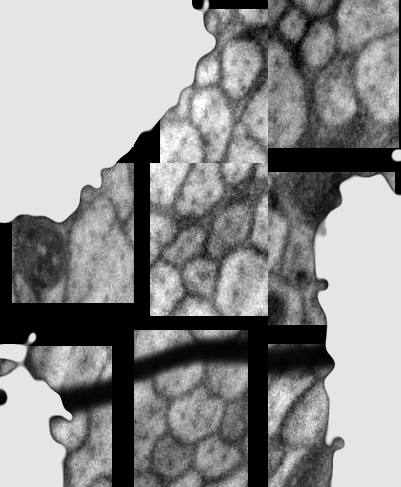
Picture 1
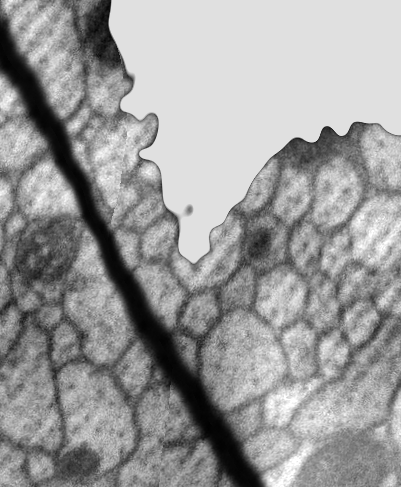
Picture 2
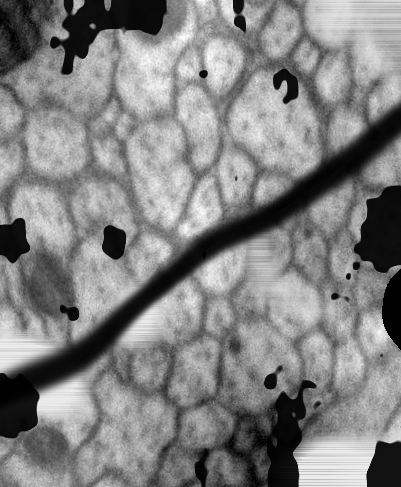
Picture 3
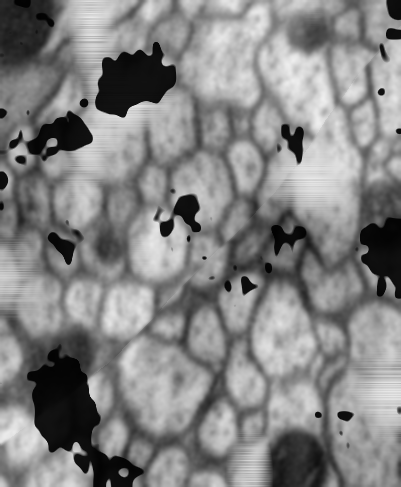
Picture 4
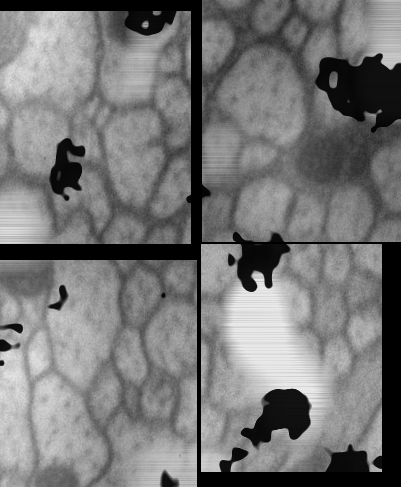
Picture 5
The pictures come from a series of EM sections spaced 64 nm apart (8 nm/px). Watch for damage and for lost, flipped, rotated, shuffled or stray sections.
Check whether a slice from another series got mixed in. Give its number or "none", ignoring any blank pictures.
none

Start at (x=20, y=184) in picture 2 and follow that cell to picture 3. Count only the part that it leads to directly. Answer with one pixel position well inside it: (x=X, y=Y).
(x=39, y=220)

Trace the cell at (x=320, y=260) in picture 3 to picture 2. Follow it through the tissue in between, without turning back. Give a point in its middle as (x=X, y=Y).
(x=304, y=243)

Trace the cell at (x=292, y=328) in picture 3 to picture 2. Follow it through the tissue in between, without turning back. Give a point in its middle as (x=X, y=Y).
(x=280, y=297)

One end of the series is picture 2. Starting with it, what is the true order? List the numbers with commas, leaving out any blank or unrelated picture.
2, 4, 1, 5, 3

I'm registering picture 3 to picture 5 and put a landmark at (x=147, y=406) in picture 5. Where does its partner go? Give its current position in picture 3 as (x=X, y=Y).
(x=138, y=368)

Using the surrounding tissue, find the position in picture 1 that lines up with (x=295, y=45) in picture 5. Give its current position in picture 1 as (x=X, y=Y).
(x=292, y=44)

